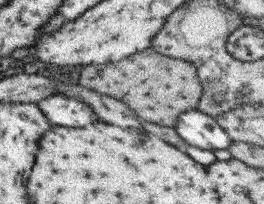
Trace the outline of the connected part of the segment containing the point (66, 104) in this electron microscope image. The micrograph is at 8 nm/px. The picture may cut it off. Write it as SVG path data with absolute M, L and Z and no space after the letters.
M55 93L55 95L47 96L36 104L48 121L55 123L55 125L85 127L87 123L97 121L97 115L87 105L83 105L81 101L72 97Z

